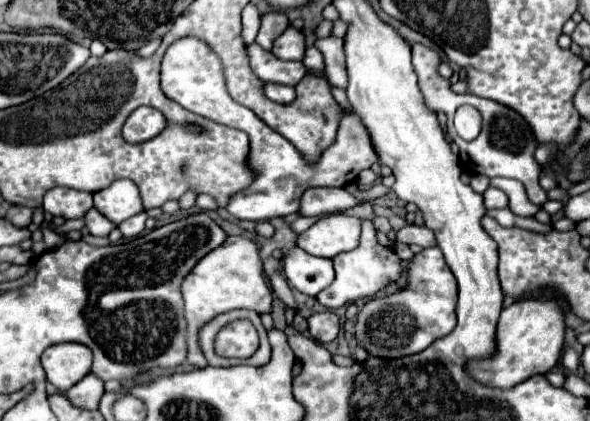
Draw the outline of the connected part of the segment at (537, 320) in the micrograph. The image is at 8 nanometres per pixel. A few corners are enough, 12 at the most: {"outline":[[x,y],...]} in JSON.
{"outline":[[536,295],[504,307],[498,351],[470,375],[514,387],[562,357],[564,309]]}

